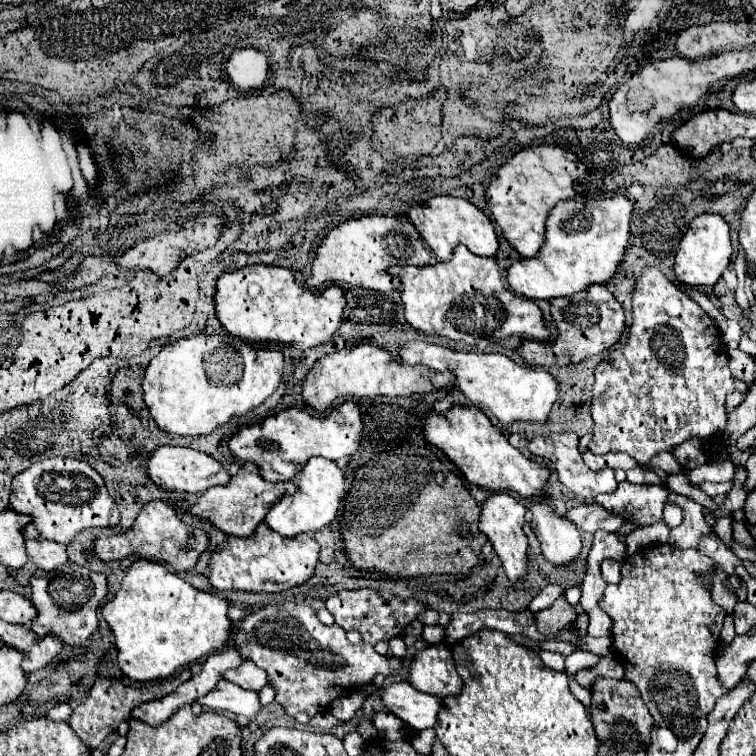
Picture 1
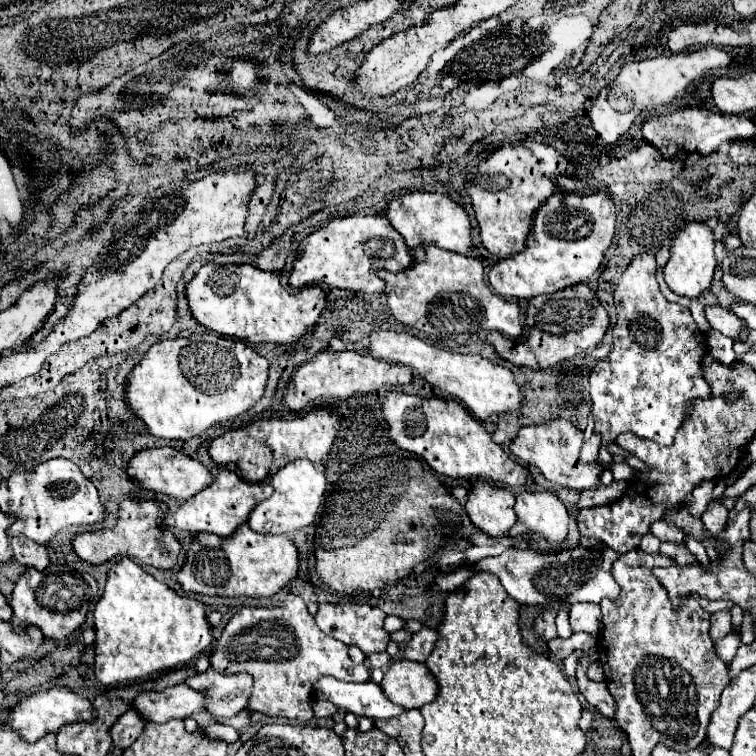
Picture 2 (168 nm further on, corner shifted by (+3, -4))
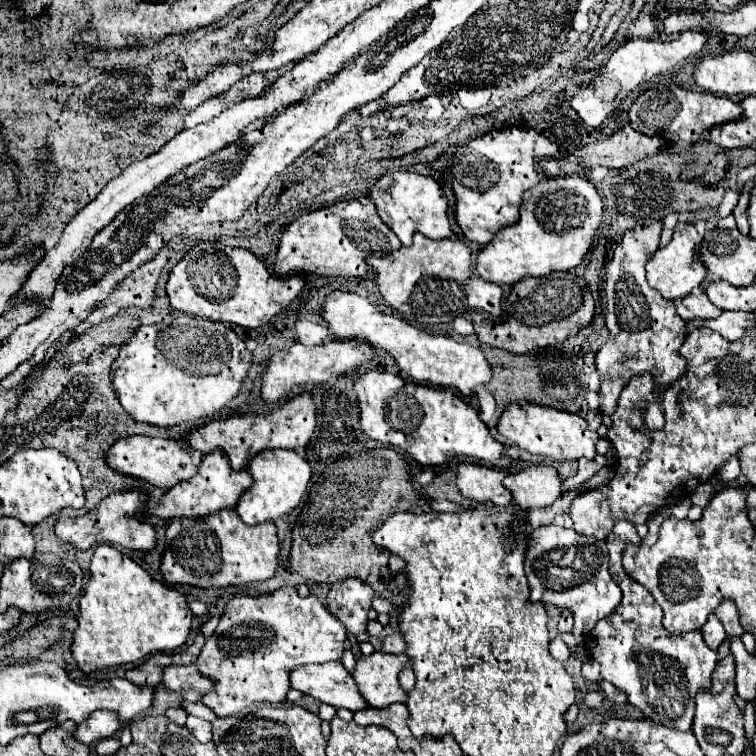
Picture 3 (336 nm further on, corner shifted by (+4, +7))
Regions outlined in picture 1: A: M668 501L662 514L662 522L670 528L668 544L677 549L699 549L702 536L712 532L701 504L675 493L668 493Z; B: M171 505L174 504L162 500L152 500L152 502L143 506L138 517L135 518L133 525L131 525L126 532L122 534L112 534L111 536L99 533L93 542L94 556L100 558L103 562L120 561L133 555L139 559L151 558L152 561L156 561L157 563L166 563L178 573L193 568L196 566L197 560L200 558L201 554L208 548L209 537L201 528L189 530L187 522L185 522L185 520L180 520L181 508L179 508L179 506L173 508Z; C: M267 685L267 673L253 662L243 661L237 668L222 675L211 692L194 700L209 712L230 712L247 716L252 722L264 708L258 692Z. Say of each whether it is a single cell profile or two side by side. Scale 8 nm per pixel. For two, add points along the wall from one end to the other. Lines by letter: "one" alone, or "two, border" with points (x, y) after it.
A: two, border (669, 502), (675, 502), (682, 509), (683, 514), (682, 522), (670, 529)
B: one
C: two, border (222, 679), (240, 686), (257, 693)

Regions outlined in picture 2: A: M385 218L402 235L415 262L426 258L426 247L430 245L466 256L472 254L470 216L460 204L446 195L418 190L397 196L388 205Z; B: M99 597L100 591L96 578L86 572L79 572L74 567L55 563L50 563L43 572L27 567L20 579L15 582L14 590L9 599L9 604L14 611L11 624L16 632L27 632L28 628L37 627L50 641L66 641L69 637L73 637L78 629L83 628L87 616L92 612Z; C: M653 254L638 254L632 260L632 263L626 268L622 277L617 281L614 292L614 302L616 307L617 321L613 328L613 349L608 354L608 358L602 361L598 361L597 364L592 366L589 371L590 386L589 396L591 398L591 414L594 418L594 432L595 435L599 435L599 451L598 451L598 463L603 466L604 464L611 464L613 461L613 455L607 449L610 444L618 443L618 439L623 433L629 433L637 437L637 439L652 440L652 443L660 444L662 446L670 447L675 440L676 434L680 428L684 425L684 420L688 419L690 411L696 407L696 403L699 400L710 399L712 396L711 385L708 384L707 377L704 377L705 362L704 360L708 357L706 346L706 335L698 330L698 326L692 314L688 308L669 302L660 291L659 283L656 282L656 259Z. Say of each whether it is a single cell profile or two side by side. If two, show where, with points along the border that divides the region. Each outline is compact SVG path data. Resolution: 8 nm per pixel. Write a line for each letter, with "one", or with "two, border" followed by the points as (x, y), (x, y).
A: one
B: one
C: one

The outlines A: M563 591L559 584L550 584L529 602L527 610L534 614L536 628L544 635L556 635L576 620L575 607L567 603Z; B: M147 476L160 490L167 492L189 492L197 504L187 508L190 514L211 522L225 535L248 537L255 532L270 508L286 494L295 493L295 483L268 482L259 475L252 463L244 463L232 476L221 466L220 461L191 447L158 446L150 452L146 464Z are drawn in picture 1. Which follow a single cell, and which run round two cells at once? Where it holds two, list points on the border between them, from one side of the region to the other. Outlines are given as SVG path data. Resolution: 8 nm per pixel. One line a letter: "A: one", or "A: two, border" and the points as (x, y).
A: two, border (562, 595), (549, 607), (541, 609), (534, 614)
B: two, border (231, 476), (225, 483), (211, 486), (196, 496)

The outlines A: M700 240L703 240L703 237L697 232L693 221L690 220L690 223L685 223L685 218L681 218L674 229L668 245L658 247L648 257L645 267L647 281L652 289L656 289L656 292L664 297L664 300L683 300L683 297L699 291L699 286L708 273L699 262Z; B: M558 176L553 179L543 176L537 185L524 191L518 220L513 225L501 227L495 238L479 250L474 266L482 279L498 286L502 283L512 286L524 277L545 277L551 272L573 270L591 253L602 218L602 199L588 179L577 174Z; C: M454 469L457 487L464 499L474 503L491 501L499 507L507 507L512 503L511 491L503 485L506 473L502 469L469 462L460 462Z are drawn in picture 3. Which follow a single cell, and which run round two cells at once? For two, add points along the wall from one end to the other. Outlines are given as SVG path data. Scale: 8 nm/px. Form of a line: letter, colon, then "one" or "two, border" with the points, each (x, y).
A: one
B: one
C: one

